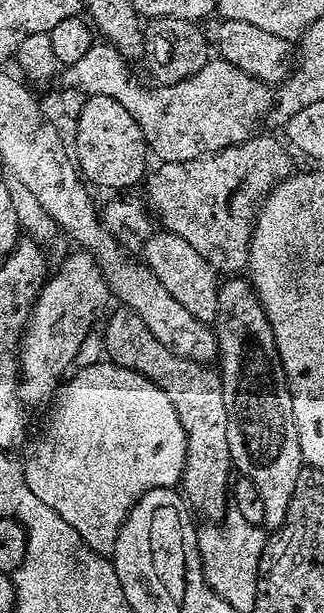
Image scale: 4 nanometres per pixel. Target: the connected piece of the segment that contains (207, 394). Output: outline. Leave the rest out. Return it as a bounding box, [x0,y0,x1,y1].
[101,306,233,522]

